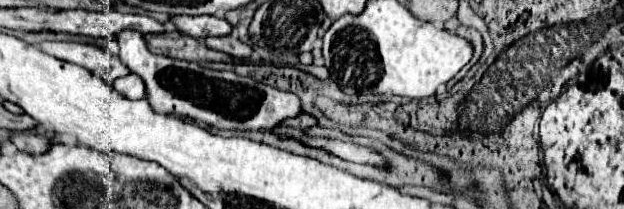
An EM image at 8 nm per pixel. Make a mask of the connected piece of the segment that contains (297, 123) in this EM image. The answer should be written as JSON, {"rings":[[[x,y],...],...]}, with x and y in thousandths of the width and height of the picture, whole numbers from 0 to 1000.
{"rings":[[[482,541],[482,550],[470,560],[470,569],[460,569],[460,579],[454,579],[450,598],[463,598],[463,608],[479,608],[479,617],[495,617],[495,608],[508,598],[508,569],[505,569],[502,550],[495,550],[495,541]]]}

